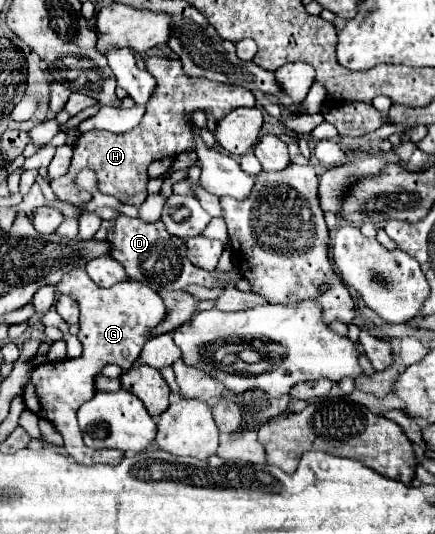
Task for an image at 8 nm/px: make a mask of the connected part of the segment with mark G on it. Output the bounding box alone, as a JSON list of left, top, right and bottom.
[23,269,165,465]

